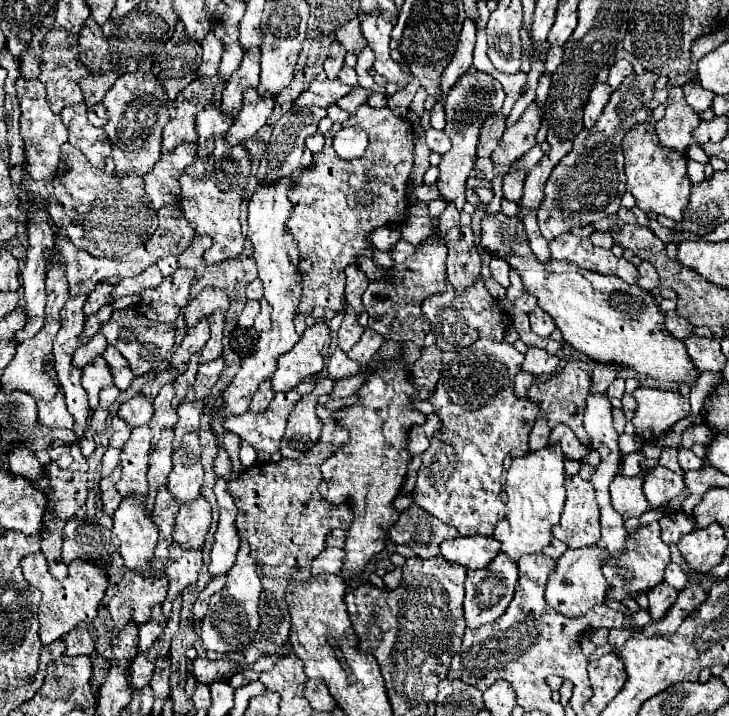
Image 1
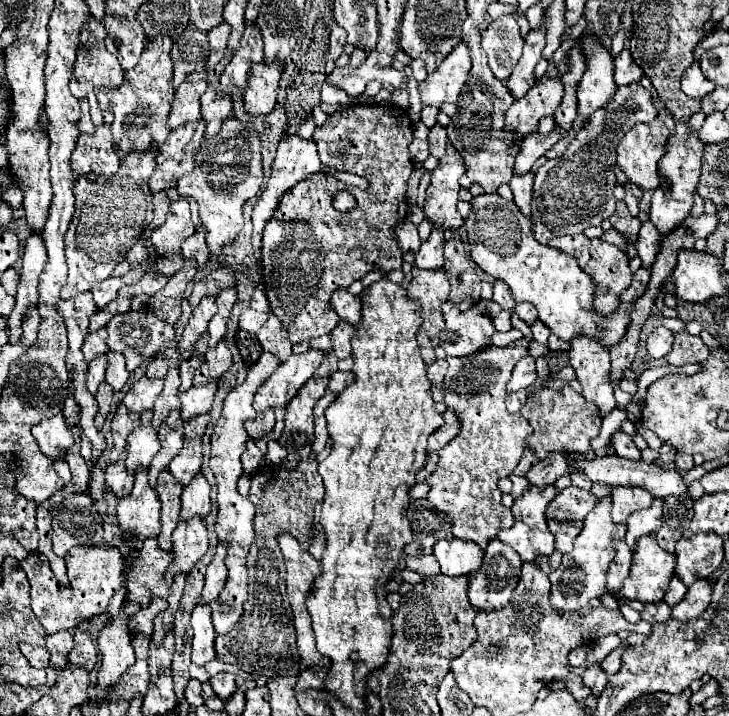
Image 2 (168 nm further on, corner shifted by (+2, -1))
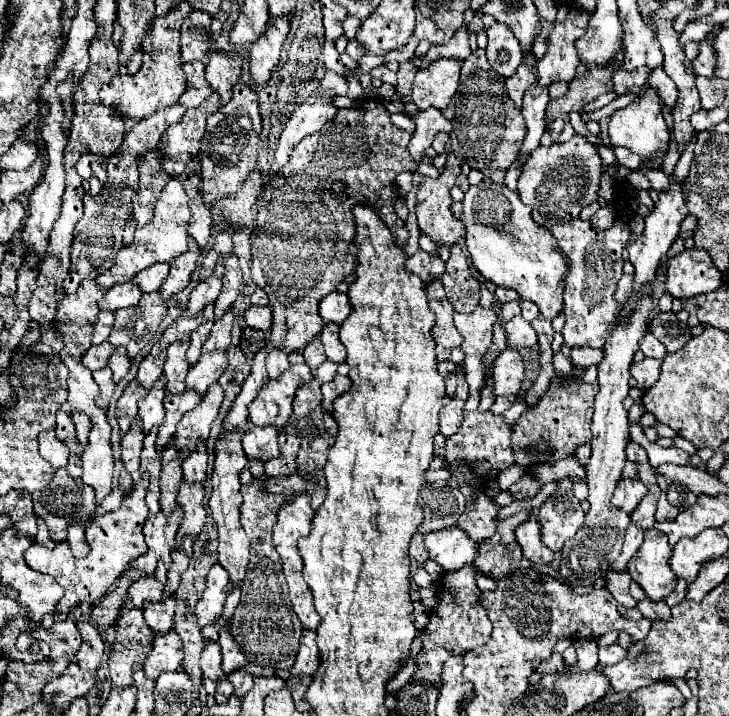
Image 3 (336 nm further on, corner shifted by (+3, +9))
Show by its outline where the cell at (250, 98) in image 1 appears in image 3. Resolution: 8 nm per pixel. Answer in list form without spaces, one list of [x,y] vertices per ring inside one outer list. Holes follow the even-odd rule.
[[[276,20],[276,24],[268,24],[264,36],[256,40],[250,48],[250,72],[252,72],[252,82],[258,86],[264,86],[270,80],[270,74],[274,66],[280,60],[282,44],[288,36],[288,20]]]

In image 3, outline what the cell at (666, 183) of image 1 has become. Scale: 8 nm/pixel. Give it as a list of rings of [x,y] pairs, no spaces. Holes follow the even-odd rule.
[[[648,90],[642,94],[642,100],[636,102],[636,104],[630,104],[622,110],[616,110],[612,114],[612,120],[610,120],[610,128],[608,128],[608,134],[610,134],[610,144],[612,146],[624,146],[628,148],[630,152],[638,154],[642,158],[642,162],[652,162],[652,164],[658,164],[662,166],[664,162],[664,156],[666,156],[666,150],[668,150],[668,140],[670,140],[670,134],[668,134],[668,126],[662,118],[662,102],[658,100],[656,92],[654,90]]]

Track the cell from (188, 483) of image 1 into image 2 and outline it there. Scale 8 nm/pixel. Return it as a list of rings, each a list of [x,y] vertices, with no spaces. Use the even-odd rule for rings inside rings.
[[[205,412],[205,414],[199,414],[197,418],[191,418],[191,422],[185,424],[185,444],[181,452],[169,462],[169,472],[181,484],[189,484],[201,468],[201,458],[203,458],[201,438],[205,434],[205,422],[209,420],[211,420],[211,414]]]

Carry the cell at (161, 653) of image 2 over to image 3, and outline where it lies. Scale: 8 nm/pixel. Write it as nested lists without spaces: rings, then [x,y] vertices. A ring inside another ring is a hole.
[[[168,598],[158,604],[144,604],[144,618],[154,636],[170,632],[174,618],[174,598]]]

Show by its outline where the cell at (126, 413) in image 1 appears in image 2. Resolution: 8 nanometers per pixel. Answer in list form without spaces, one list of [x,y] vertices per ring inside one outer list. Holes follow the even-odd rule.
[[[143,376],[141,380],[137,380],[133,384],[133,388],[125,394],[123,404],[131,410],[131,412],[143,412],[147,408],[153,408],[155,398],[161,394],[163,390],[163,380],[151,380],[147,376]]]

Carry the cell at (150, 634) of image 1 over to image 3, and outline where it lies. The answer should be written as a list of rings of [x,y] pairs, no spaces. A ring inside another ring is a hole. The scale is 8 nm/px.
[[[164,564],[158,566],[154,576],[144,576],[128,588],[128,596],[132,598],[134,606],[142,608],[144,602],[160,602],[166,584],[166,568]]]

